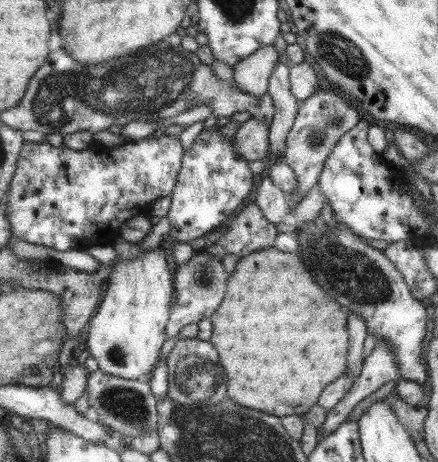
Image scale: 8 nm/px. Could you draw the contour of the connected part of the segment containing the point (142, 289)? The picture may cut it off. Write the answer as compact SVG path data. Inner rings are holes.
M92 245L86 247L85 252L92 255L100 265L108 265L111 268L111 276L107 280L108 289L101 298L99 310L92 316L88 325L88 337L82 343L83 354L88 354L97 362L97 370L110 376L124 378L126 380L141 380L155 368L158 362L160 346L167 338L164 336L164 326L168 320L168 312L171 312L172 304L172 276L168 270L168 264L164 260L164 252L160 247L151 251L141 251L136 258L119 260L114 248L108 245Z

